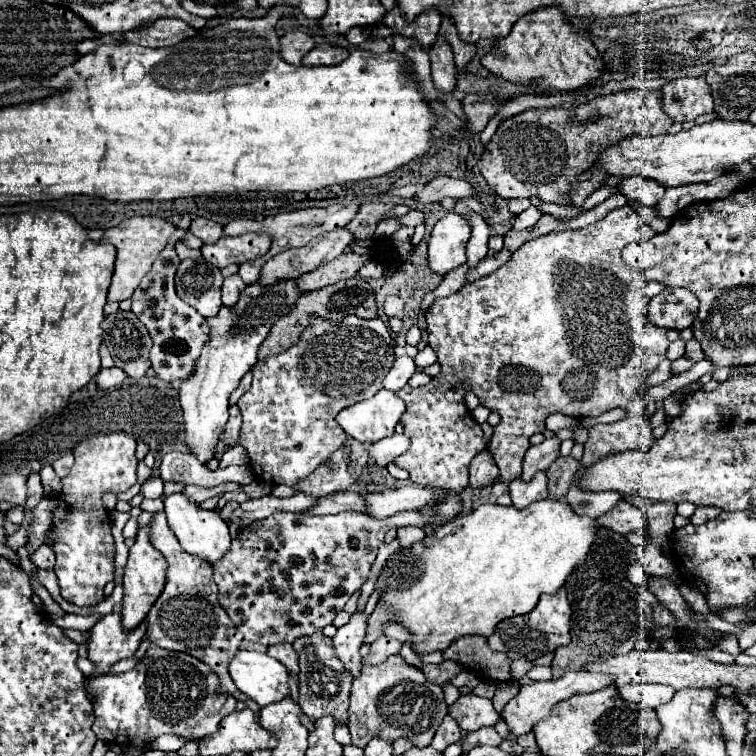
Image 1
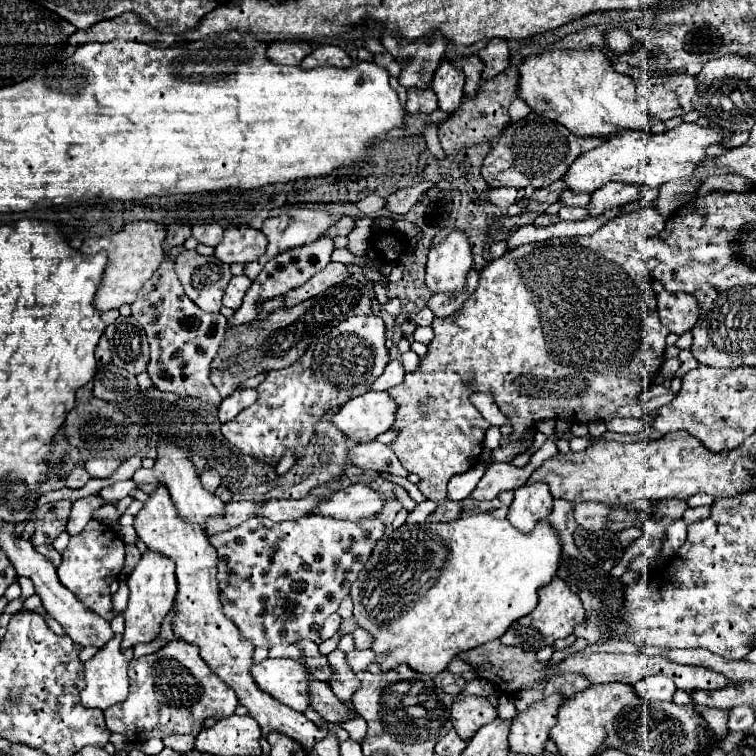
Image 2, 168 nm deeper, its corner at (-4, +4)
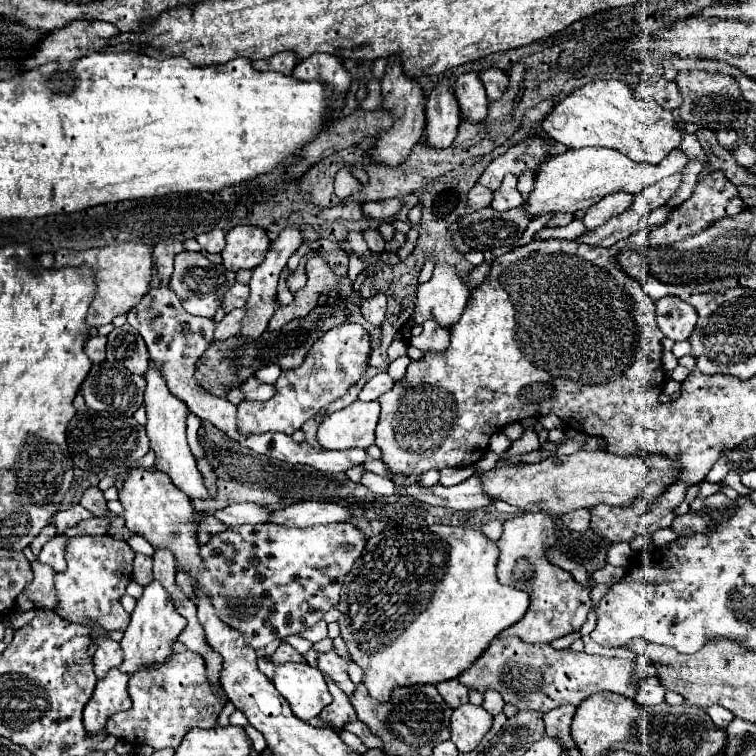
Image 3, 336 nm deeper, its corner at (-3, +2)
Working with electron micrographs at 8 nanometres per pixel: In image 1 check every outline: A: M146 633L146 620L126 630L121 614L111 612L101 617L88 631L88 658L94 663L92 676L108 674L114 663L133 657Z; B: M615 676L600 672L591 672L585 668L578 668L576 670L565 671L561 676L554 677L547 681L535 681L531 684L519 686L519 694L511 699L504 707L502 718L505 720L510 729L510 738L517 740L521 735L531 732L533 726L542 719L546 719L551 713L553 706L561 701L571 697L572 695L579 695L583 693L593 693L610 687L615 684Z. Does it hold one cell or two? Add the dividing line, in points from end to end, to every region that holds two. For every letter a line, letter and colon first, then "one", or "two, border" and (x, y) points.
A: one
B: one

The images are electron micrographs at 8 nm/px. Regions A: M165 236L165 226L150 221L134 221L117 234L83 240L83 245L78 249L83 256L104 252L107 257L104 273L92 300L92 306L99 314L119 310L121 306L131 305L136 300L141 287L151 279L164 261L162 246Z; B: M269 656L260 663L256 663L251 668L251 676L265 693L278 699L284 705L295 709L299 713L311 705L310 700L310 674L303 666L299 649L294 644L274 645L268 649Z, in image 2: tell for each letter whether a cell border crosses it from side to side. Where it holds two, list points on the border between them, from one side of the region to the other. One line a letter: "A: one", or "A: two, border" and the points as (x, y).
A: one
B: two, border (268, 658), (289, 657), (302, 664)

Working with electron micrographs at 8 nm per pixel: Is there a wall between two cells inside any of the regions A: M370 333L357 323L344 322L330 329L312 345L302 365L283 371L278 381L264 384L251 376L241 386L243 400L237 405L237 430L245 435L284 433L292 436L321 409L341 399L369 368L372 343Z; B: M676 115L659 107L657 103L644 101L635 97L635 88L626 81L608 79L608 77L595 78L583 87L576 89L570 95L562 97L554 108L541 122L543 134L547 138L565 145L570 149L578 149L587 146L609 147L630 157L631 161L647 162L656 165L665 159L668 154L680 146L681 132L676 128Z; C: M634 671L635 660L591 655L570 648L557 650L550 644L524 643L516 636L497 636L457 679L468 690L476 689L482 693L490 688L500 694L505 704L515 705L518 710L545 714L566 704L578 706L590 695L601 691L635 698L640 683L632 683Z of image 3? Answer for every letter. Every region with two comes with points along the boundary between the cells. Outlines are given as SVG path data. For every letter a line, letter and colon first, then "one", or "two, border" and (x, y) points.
A: two, border (274, 385), (274, 392), (268, 400), (243, 400)
B: one
C: one

